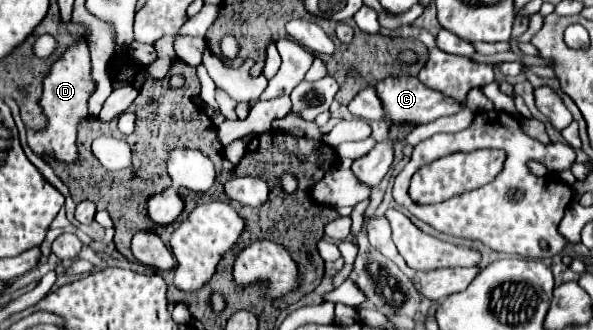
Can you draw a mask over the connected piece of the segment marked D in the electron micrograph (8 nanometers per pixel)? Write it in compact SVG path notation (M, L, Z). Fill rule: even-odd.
M79 41L75 47L69 47L67 53L57 63L53 63L49 75L43 79L41 107L43 107L43 113L49 117L49 125L43 133L35 133L27 129L29 147L37 155L51 153L65 163L77 161L76 138L79 119L87 117L87 101L93 95L93 91L95 91L95 81L91 77L89 47L85 41Z

